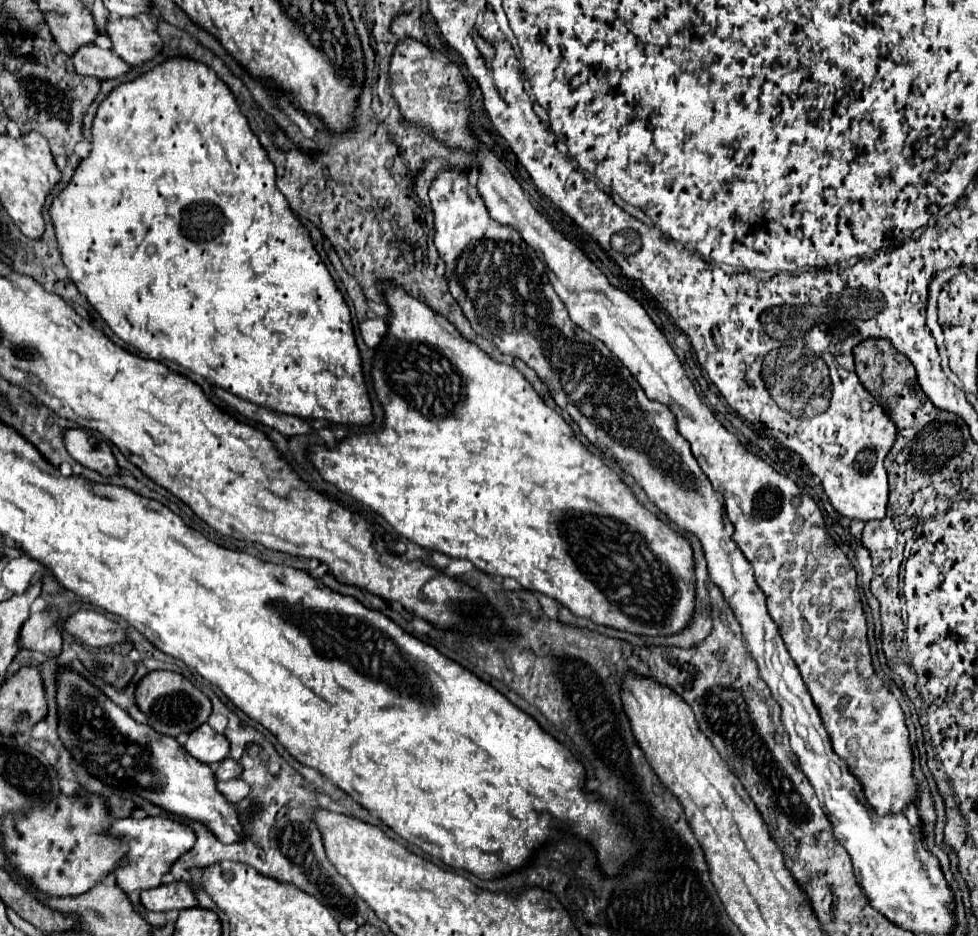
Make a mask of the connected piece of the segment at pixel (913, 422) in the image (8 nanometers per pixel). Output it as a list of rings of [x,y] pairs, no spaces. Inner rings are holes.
[[[865,339],[855,349],[855,369],[863,383],[863,387],[873,395],[873,399],[885,409],[885,413],[893,419],[897,425],[897,449],[891,449],[887,453],[889,465],[897,465],[897,453],[901,453],[901,445],[909,445],[913,441],[913,433],[917,429],[925,429],[925,425],[933,425],[933,421],[941,421],[941,411],[927,399],[923,389],[917,383],[915,367],[911,361],[897,353],[889,339]]]

